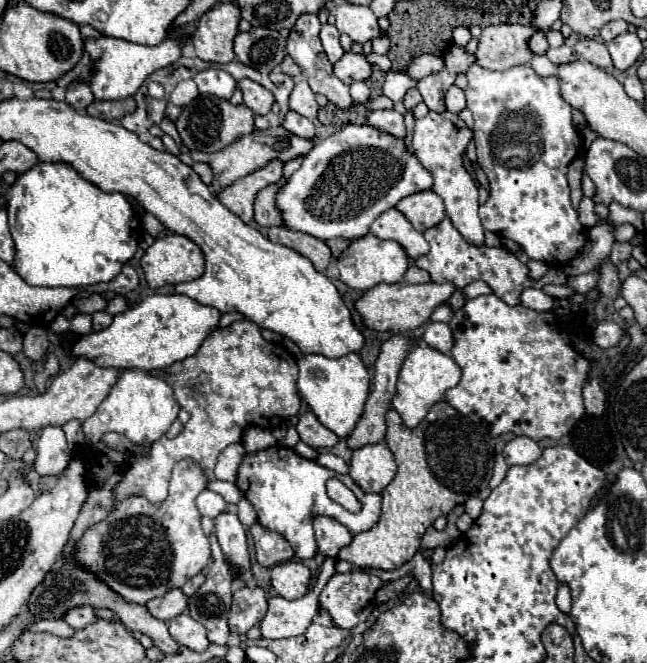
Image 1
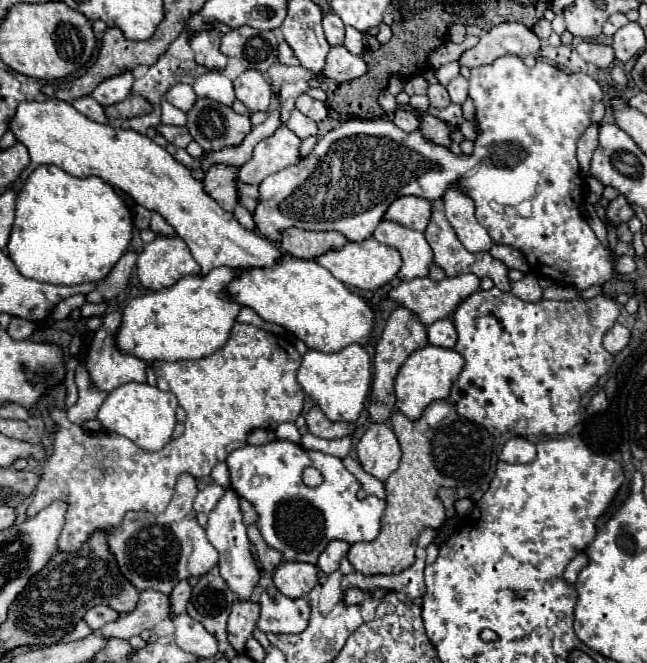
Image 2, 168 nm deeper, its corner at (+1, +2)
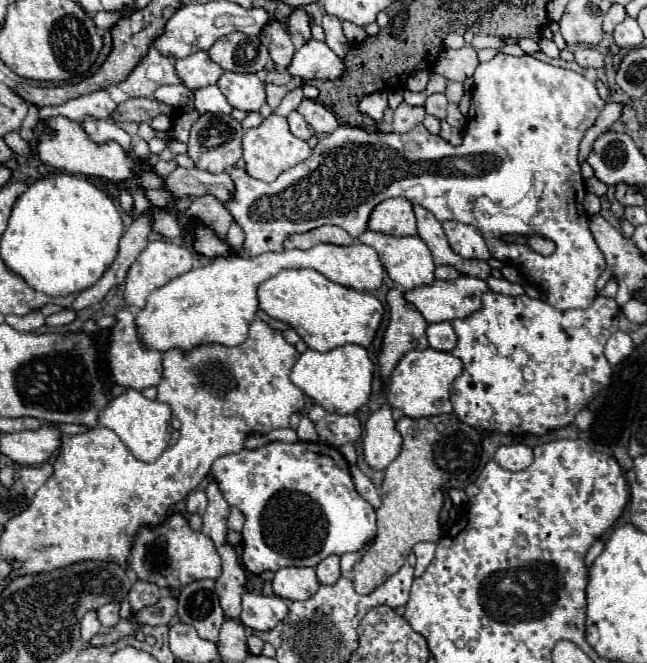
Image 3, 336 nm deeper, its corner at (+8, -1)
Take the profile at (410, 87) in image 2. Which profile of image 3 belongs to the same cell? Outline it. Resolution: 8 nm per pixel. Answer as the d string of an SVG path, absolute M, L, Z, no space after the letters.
M416 71L408 81L406 81L406 89L408 91L424 91L428 83L428 71Z

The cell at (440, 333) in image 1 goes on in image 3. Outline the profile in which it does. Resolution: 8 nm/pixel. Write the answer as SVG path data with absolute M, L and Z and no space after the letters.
M448 321L428 325L426 337L428 337L428 345L438 351L452 351L456 345L456 333L452 329L452 323Z

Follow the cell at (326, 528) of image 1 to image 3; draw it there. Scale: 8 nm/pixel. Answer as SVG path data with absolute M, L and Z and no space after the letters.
M330 555L324 561L320 561L316 565L316 575L318 575L318 581L324 583L324 585L336 583L338 577L340 577L340 557L338 555Z

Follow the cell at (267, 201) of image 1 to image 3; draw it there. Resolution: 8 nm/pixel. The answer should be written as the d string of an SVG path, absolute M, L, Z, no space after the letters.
M178 167L164 179L164 185L176 197L200 197L204 193L210 193L222 203L226 203L228 197L232 197L234 193L234 181L232 181L232 191L230 191L230 181L232 179L228 173L208 173L198 167L194 169Z

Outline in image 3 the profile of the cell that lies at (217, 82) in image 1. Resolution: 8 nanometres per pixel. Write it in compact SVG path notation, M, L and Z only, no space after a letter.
M208 85L204 89L194 91L194 107L200 113L232 113L230 103L222 95L222 91L216 85Z

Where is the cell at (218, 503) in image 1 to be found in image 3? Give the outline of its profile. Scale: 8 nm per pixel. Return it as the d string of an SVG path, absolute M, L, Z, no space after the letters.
M192 491L192 493L188 495L188 503L186 503L188 513L198 513L198 515L202 515L204 509L206 509L206 505L208 505L208 501L206 501L206 493L204 493L204 491Z

